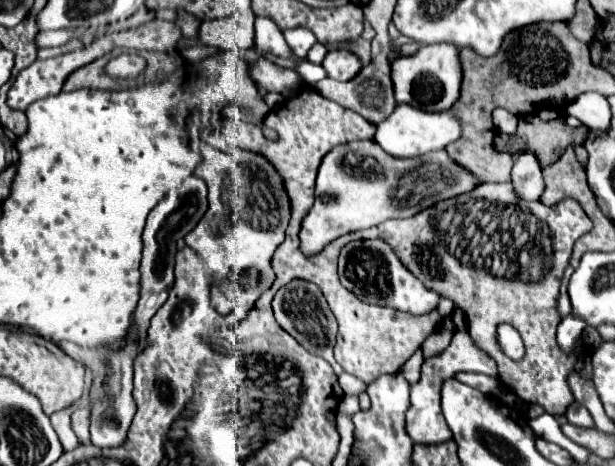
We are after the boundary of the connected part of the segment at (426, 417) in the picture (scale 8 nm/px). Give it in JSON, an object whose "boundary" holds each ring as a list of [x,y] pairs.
{"boundary":[[[458,330],[450,346],[442,354],[436,354],[434,358],[426,358],[422,364],[420,380],[410,386],[410,410],[406,410],[406,430],[416,444],[440,444],[452,438],[450,428],[442,420],[440,388],[446,378],[454,378],[458,372],[482,372],[482,374],[498,376],[496,362],[474,344],[474,340],[468,336],[466,330]]]}

